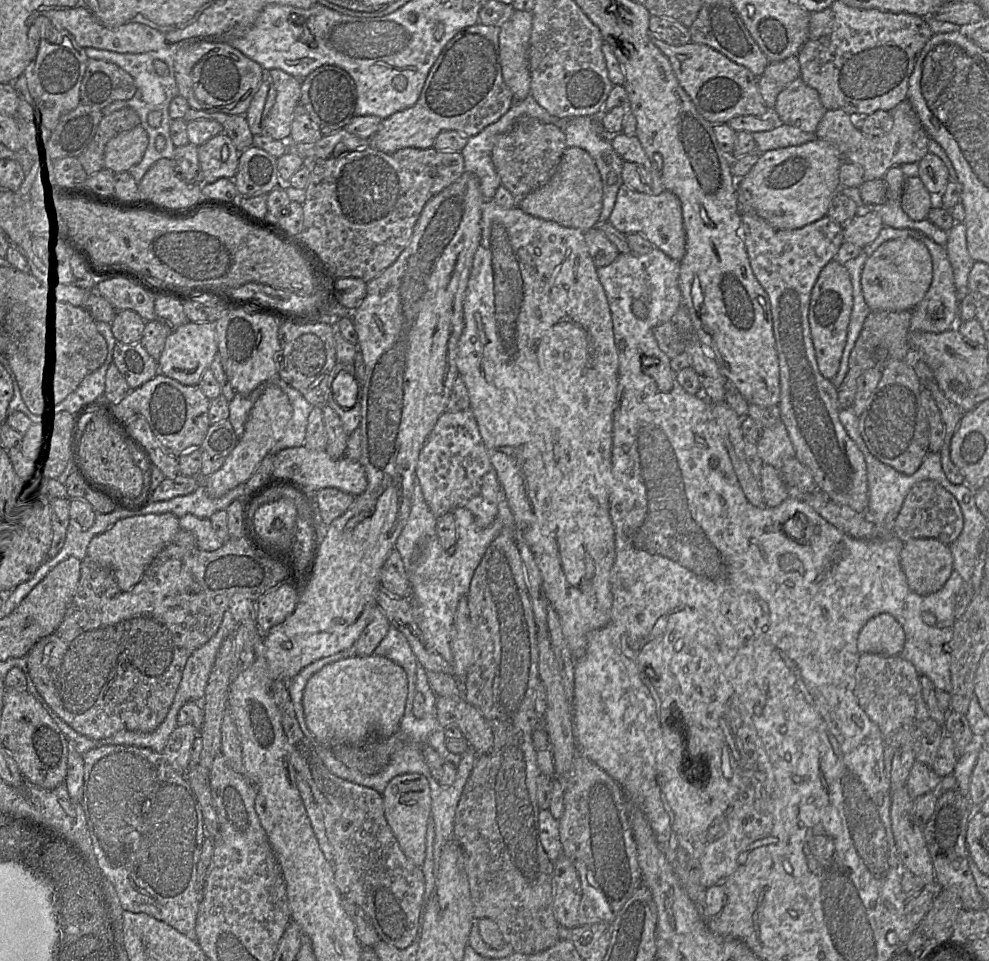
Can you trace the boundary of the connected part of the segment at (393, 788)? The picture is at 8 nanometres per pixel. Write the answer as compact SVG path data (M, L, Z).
M419 773L395 776L382 796L386 820L400 848L408 859L421 867L425 859L427 823L431 816L430 785L427 778Z

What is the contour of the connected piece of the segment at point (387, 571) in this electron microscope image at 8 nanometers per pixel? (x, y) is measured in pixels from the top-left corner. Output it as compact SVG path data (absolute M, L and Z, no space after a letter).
M398 550L388 555L380 573L381 587L391 595L410 597L410 583L403 560Z

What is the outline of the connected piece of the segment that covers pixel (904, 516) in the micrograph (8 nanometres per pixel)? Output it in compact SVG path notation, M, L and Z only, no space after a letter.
M923 480L913 485L894 522L894 533L903 541L931 538L950 545L960 535L964 519L956 498L933 480Z

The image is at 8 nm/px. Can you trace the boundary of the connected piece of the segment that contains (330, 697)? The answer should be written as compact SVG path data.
M372 654L341 659L324 666L308 680L303 693L304 719L322 745L361 746L398 731L407 691L405 671L386 657Z

